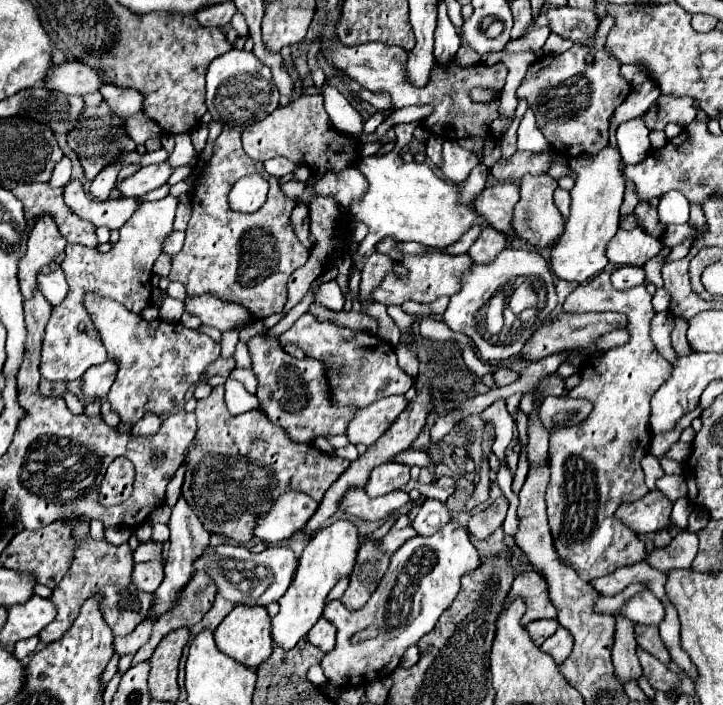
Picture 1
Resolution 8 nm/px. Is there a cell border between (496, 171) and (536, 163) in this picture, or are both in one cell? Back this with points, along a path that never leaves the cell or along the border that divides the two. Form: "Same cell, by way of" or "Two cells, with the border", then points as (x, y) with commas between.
Same cell, by way of (518, 168)

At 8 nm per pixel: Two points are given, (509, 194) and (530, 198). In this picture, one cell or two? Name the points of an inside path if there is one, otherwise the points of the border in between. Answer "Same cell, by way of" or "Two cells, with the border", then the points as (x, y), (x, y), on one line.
Two cells, with the border (519, 184), (520, 200), (514, 209), (512, 229), (516, 231), (516, 235), (519, 235), (520, 239)

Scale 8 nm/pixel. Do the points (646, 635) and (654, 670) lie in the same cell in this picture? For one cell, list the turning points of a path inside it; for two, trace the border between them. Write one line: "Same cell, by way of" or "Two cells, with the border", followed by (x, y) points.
Two cells, with the border (638, 648), (642, 648), (643, 650), (645, 650), (645, 652), (651, 653), (655, 658), (657, 658), (657, 660), (660, 660), (663, 664), (667, 665)

